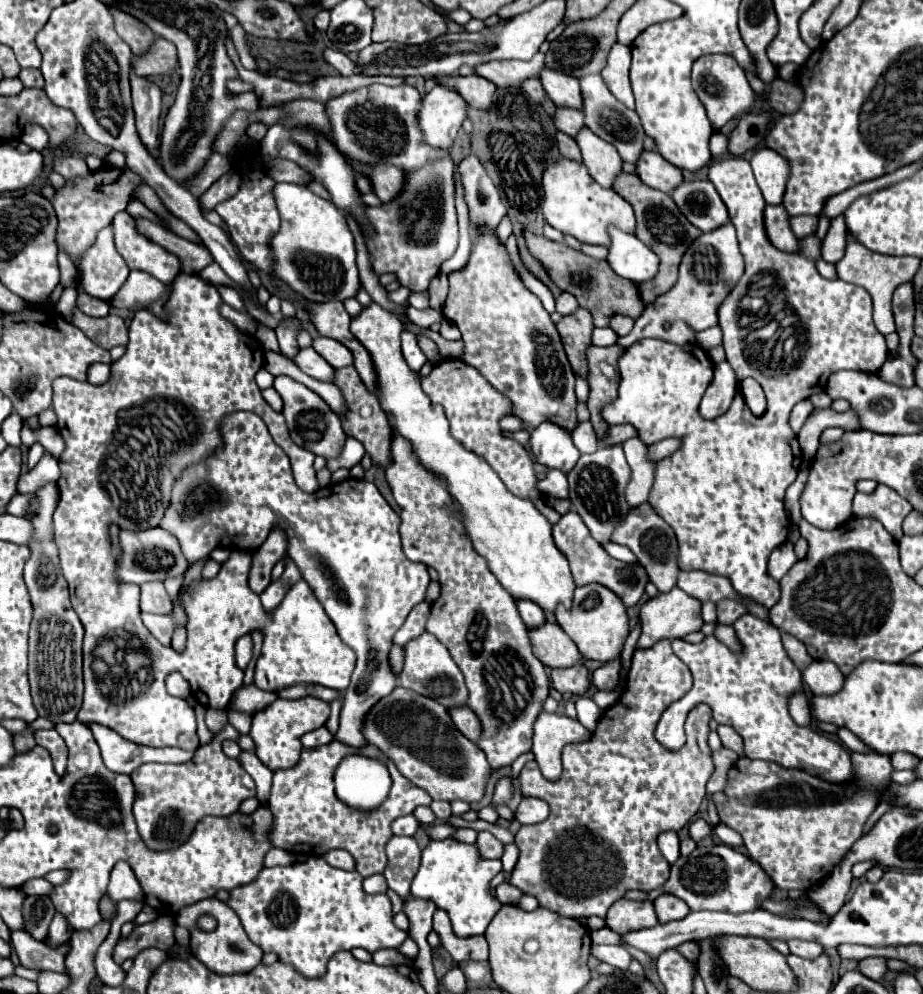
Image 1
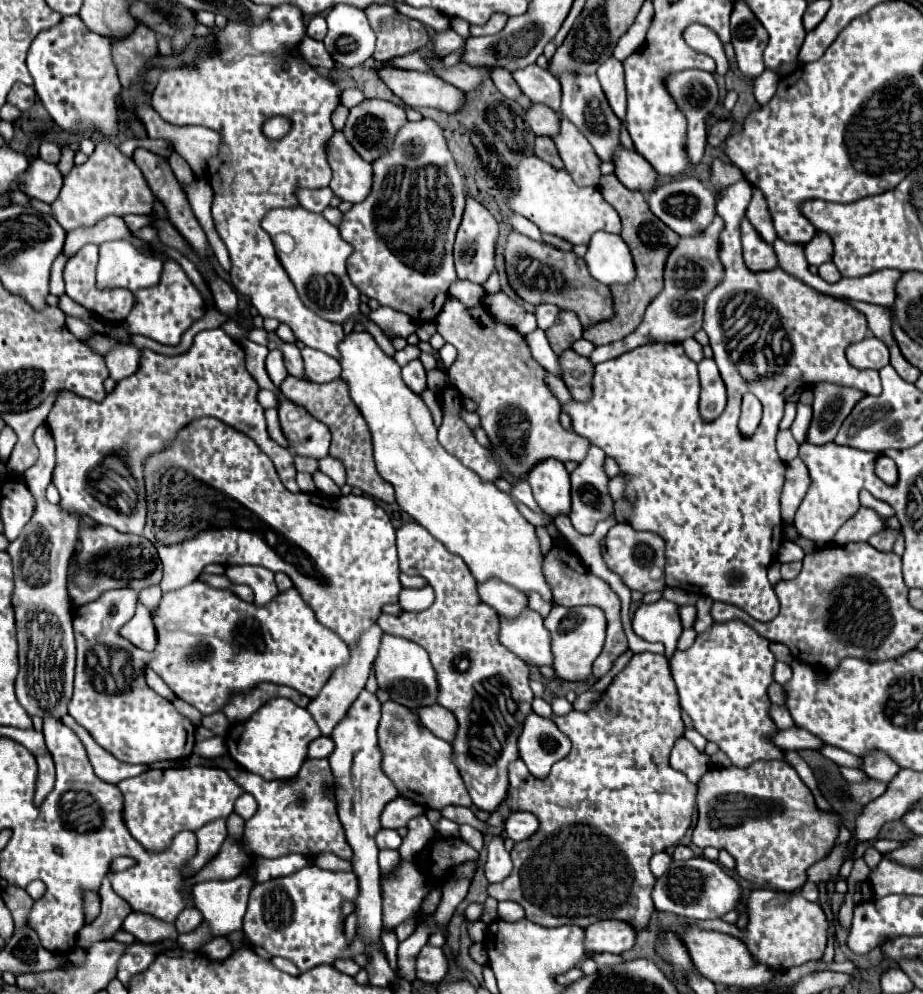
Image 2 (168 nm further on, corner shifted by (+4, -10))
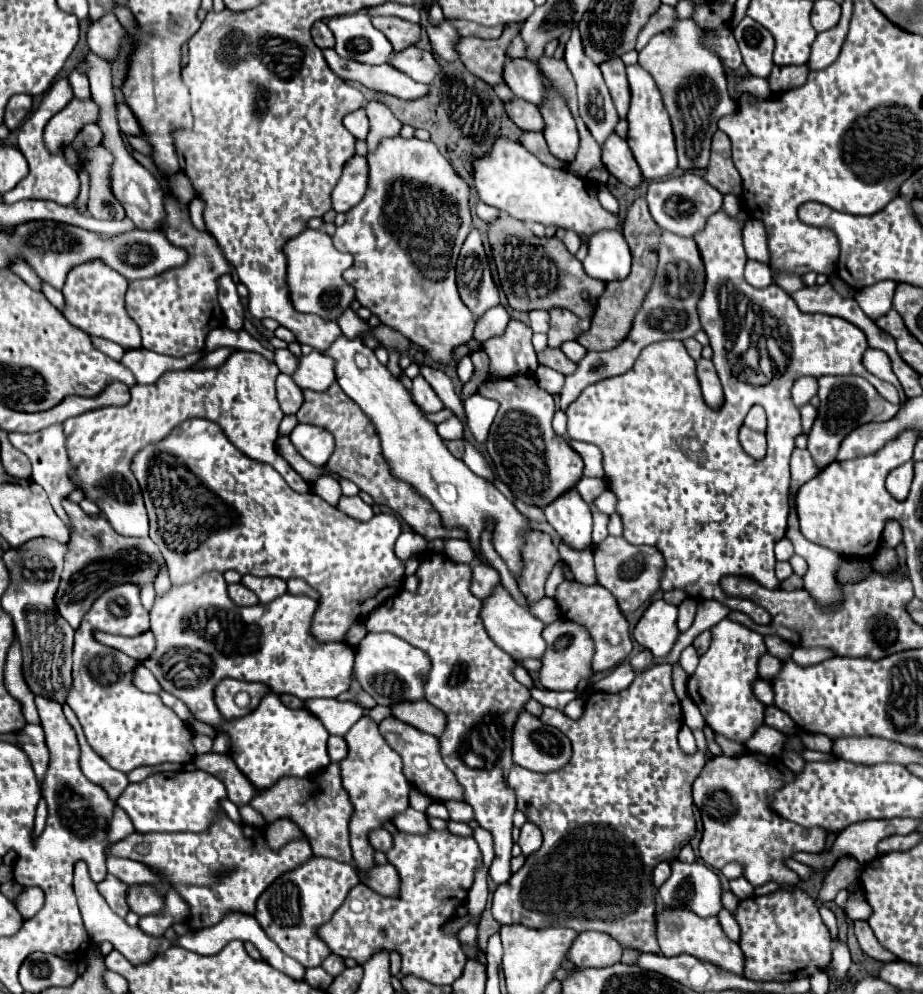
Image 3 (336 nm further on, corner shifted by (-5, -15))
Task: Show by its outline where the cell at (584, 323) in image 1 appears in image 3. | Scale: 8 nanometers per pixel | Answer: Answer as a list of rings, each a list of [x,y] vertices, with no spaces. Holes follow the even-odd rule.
[[[551,308],[551,330],[549,330],[549,346],[559,348],[563,342],[577,340],[581,332],[589,330],[589,320],[577,318],[573,312],[565,308]]]

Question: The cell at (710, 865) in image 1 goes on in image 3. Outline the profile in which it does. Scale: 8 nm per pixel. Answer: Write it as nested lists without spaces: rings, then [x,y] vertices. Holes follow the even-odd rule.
[[[675,860],[671,864],[671,868],[673,868],[671,876],[659,888],[659,896],[665,902],[665,906],[667,908],[687,908],[687,910],[693,910],[697,916],[703,916],[703,918],[719,916],[719,912],[723,908],[723,902],[721,902],[723,886],[721,886],[719,876],[709,866],[705,866],[703,862],[685,864],[685,862]]]

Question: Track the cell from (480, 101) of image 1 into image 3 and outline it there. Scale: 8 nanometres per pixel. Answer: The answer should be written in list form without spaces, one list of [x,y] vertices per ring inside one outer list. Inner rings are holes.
[[[325,48],[323,56],[329,64],[329,68],[343,80],[357,80],[365,84],[371,90],[393,94],[401,100],[417,100],[429,94],[429,84],[419,84],[405,72],[397,72],[391,64],[381,66],[369,66],[369,64],[357,64],[355,60],[345,60],[337,56],[333,48]]]

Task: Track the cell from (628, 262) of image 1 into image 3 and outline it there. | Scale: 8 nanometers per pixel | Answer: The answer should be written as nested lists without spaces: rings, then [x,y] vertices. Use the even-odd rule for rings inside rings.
[[[601,230],[589,240],[589,254],[583,260],[591,278],[613,282],[625,280],[631,272],[631,252],[619,230]]]

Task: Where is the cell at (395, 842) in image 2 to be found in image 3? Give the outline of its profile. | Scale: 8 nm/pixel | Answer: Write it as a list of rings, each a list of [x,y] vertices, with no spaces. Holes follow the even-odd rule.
[[[385,828],[373,830],[373,832],[369,834],[369,840],[371,840],[371,844],[373,844],[375,850],[389,852],[389,850],[393,848],[393,836],[391,836],[391,832],[387,832]]]

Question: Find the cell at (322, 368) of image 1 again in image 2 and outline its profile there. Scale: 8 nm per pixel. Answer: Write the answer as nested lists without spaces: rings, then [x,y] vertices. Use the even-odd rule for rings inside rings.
[[[280,343],[278,347],[284,355],[284,365],[286,365],[286,371],[294,377],[304,377],[304,363],[302,363],[302,355],[300,355],[300,349],[296,345],[290,345],[290,343]]]

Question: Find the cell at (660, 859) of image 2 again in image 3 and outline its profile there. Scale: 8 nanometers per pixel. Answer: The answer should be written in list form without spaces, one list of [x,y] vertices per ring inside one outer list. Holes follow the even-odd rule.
[[[659,862],[653,870],[653,884],[659,888],[669,876],[671,876],[671,864],[669,862]]]

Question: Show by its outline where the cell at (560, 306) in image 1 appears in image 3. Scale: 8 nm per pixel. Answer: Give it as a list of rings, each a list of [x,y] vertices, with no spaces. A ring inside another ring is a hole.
[[[531,310],[529,312],[529,326],[533,332],[549,332],[549,312],[547,310]]]

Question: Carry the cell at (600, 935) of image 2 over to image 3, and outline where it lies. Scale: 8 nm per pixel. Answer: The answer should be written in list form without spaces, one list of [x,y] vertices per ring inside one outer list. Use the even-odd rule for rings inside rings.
[[[581,932],[573,942],[569,960],[579,968],[605,968],[621,962],[623,946],[605,932]]]

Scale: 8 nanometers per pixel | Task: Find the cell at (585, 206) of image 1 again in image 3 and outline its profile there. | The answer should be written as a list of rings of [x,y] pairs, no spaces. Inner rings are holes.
[[[509,138],[495,140],[491,152],[485,158],[477,158],[473,168],[475,188],[481,202],[503,210],[521,222],[539,222],[543,226],[573,230],[583,242],[589,242],[589,238],[599,230],[621,228],[619,214],[613,214],[601,206],[595,182],[589,178],[583,180],[567,170],[553,170],[545,166],[519,142]]]

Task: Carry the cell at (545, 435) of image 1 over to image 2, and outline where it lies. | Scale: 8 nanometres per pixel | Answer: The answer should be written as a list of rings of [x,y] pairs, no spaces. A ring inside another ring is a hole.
[[[556,459],[538,463],[528,473],[528,483],[534,491],[538,507],[550,519],[558,515],[570,515],[570,475],[564,469],[564,463],[558,463]]]

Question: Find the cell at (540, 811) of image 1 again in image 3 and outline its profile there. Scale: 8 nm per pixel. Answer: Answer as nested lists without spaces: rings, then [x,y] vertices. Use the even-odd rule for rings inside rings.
[[[525,822],[521,828],[521,836],[519,836],[519,846],[521,846],[523,854],[529,856],[537,848],[541,848],[541,842],[543,842],[543,834],[541,834],[539,826],[533,822]]]

